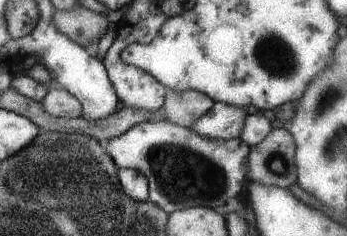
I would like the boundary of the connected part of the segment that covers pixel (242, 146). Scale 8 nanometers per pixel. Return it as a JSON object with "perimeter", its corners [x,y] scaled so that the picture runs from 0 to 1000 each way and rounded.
{"perimeter":[[[464,508],[403,521],[354,572],[297,606],[340,712],[386,716],[427,758],[429,852],[487,907],[556,873],[625,881],[646,869],[657,860],[663,839],[686,835],[703,767],[715,763],[715,682],[723,623],[689,585],[654,597],[591,589],[562,572],[545,542],[504,530],[484,508]]]}

